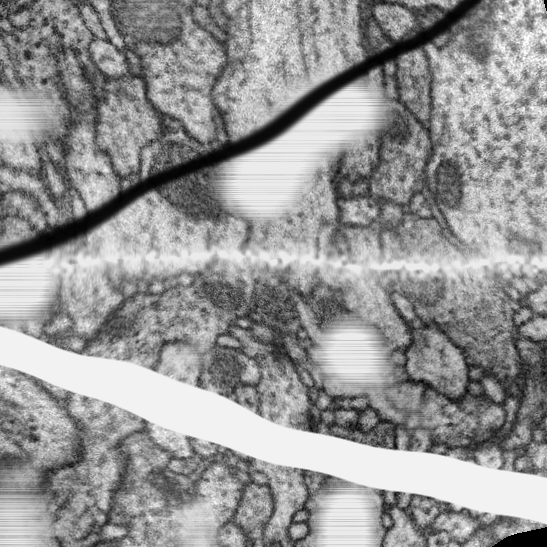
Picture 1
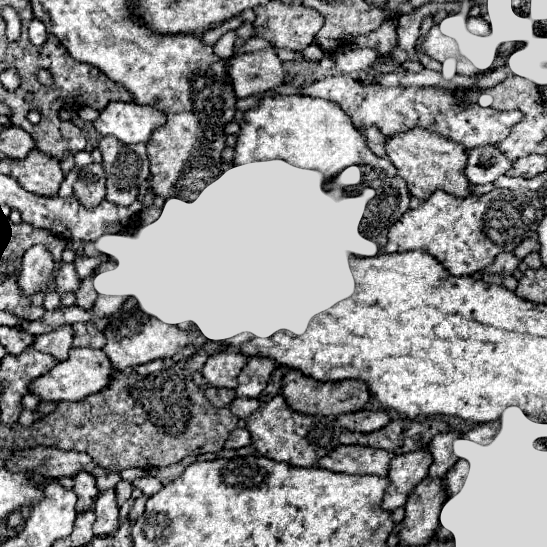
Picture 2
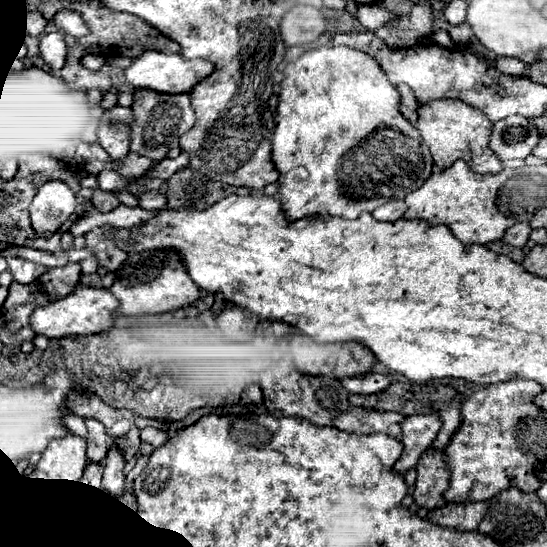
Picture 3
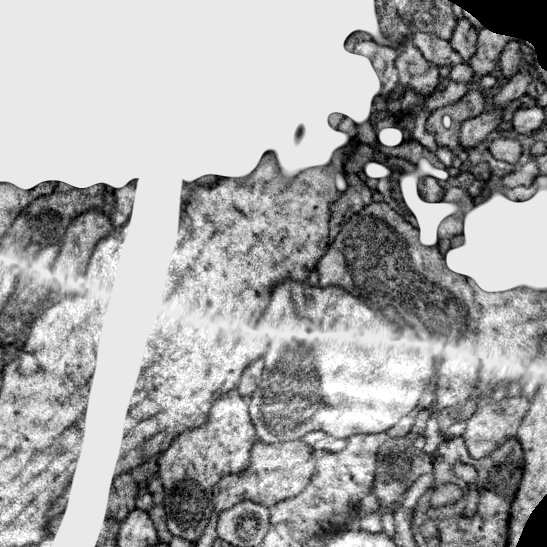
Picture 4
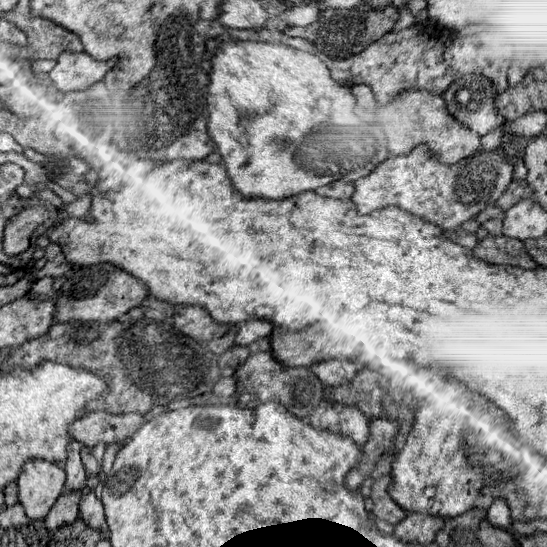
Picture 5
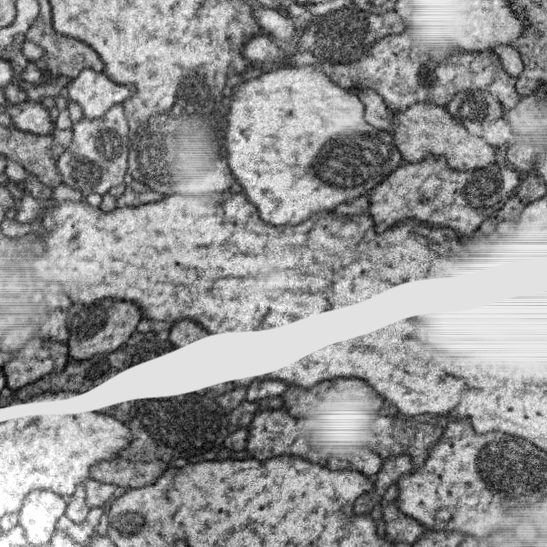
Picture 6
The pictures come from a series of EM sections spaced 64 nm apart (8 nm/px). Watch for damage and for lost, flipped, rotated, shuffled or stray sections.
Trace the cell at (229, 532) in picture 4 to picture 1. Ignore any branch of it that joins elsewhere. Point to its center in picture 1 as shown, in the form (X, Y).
(110, 61)

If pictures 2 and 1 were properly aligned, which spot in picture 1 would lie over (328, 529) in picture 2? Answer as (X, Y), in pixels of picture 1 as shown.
(487, 96)

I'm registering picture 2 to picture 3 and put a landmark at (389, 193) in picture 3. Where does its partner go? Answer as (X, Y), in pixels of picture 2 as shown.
(368, 227)

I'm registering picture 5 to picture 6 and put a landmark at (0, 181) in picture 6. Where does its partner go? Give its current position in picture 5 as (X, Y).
(8, 156)

